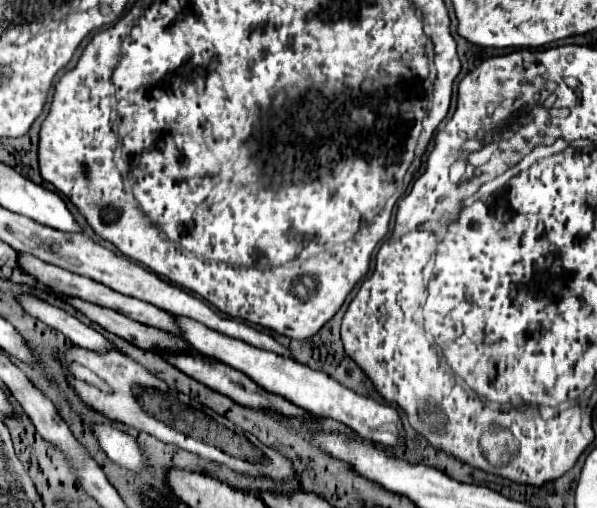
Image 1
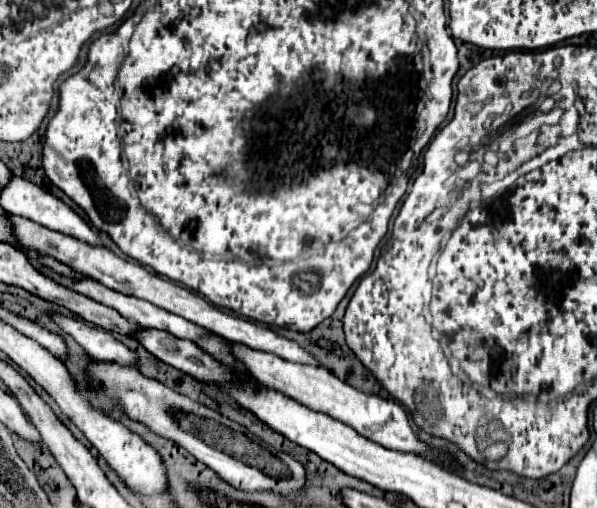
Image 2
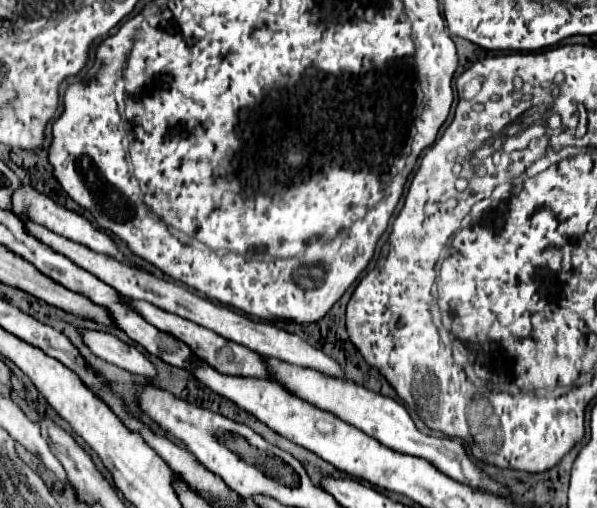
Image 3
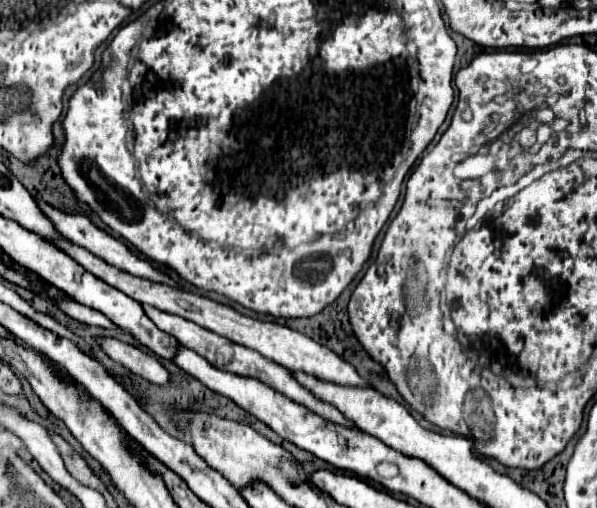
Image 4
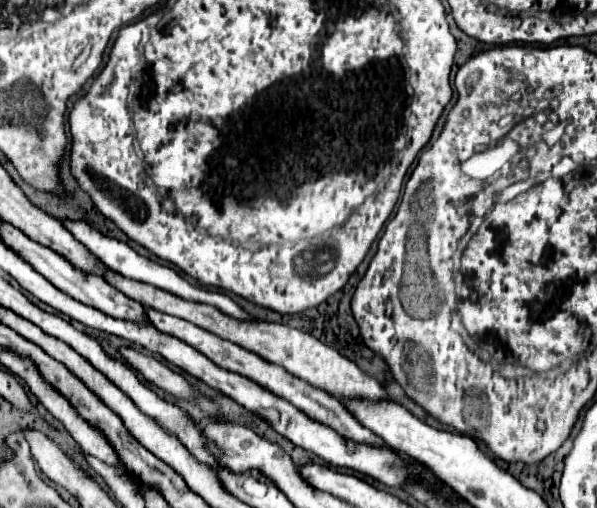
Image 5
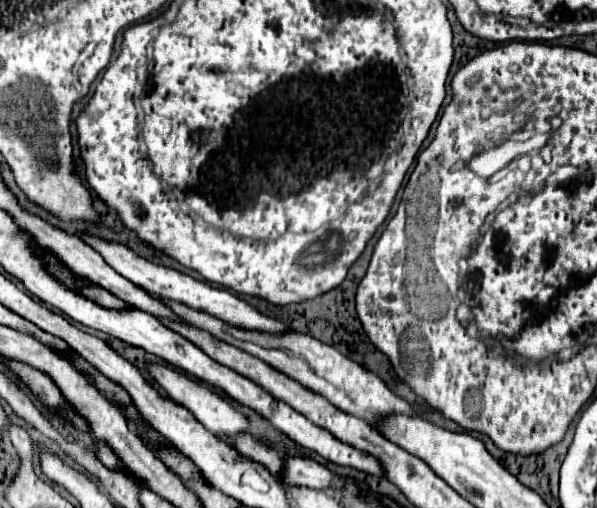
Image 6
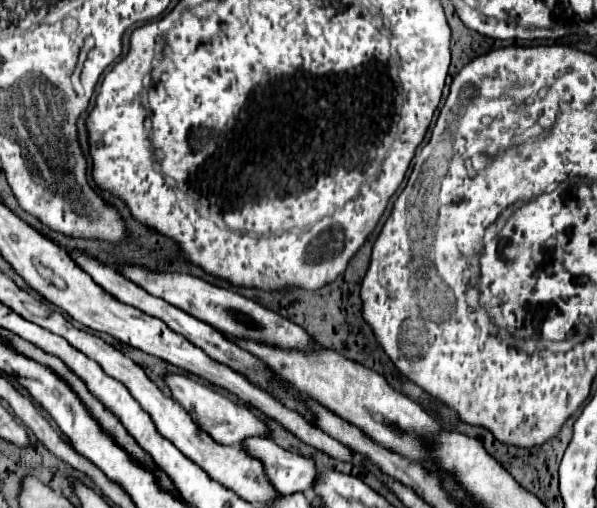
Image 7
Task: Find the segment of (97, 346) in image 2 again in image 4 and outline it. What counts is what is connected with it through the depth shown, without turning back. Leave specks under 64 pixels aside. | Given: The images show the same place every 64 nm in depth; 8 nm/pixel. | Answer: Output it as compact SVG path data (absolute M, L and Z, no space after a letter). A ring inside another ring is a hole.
M102 338L100 346L104 348L104 352L114 362L120 362L132 374L138 374L144 380L148 380L152 384L158 384L158 386L168 386L172 382L170 372L154 356L138 350L136 346L124 344L124 342L116 340L116 338Z

